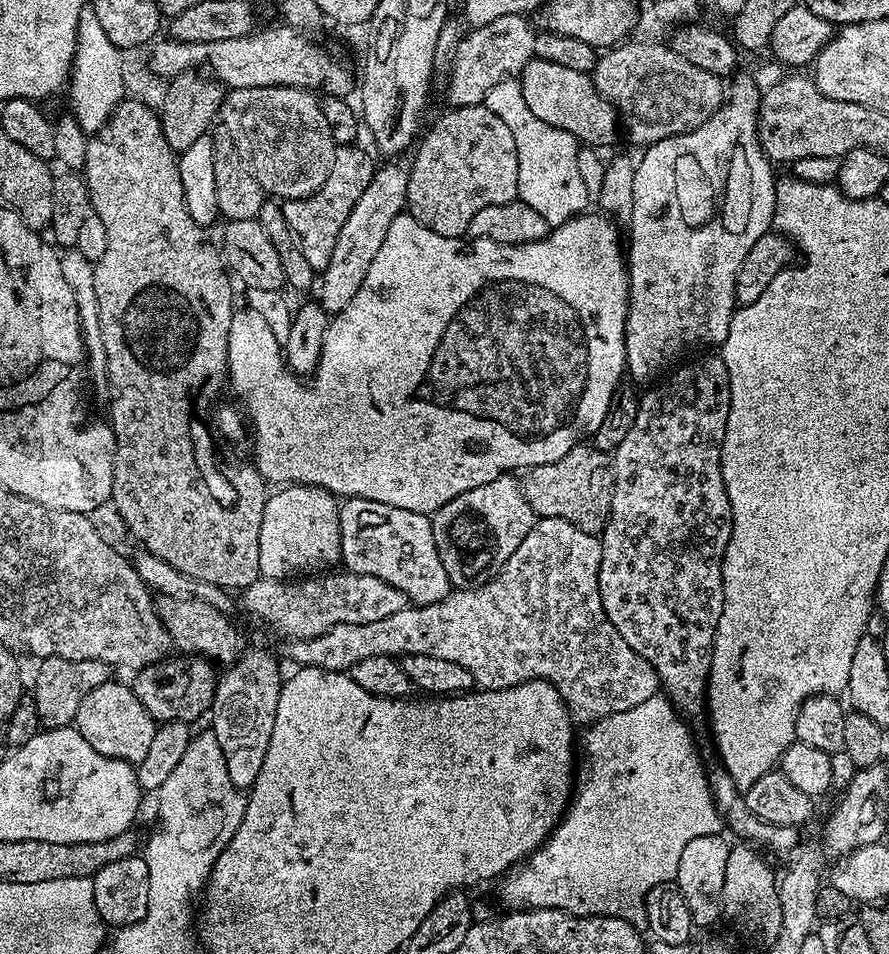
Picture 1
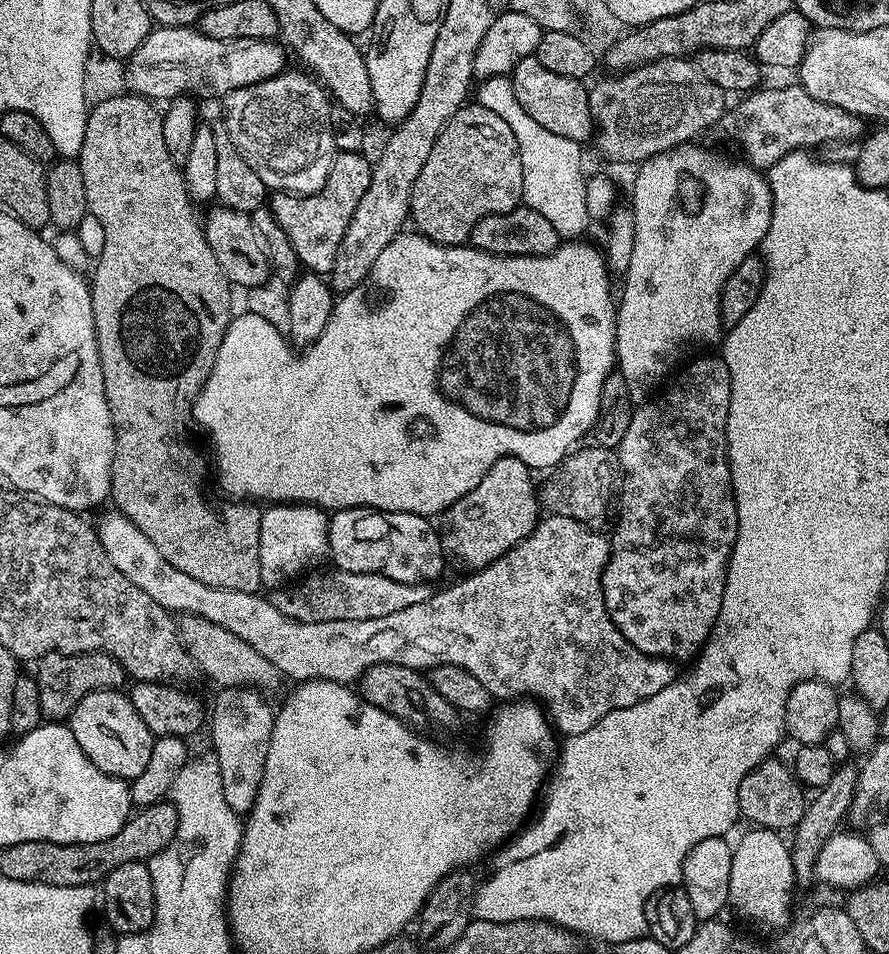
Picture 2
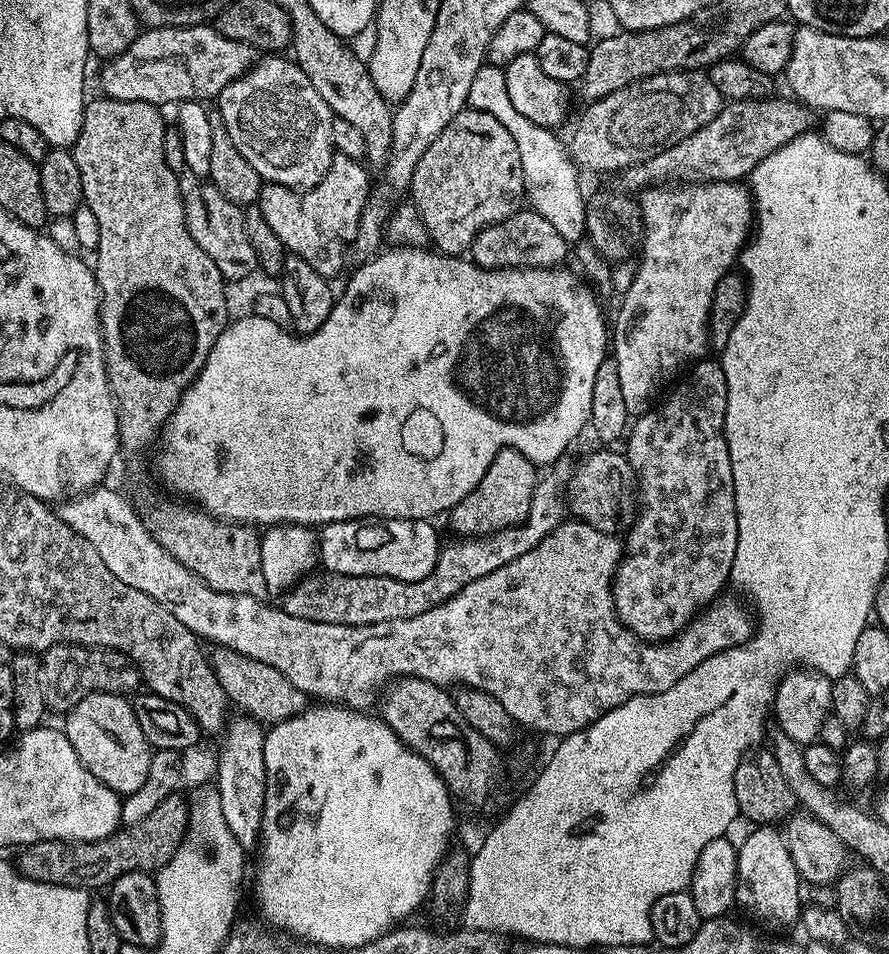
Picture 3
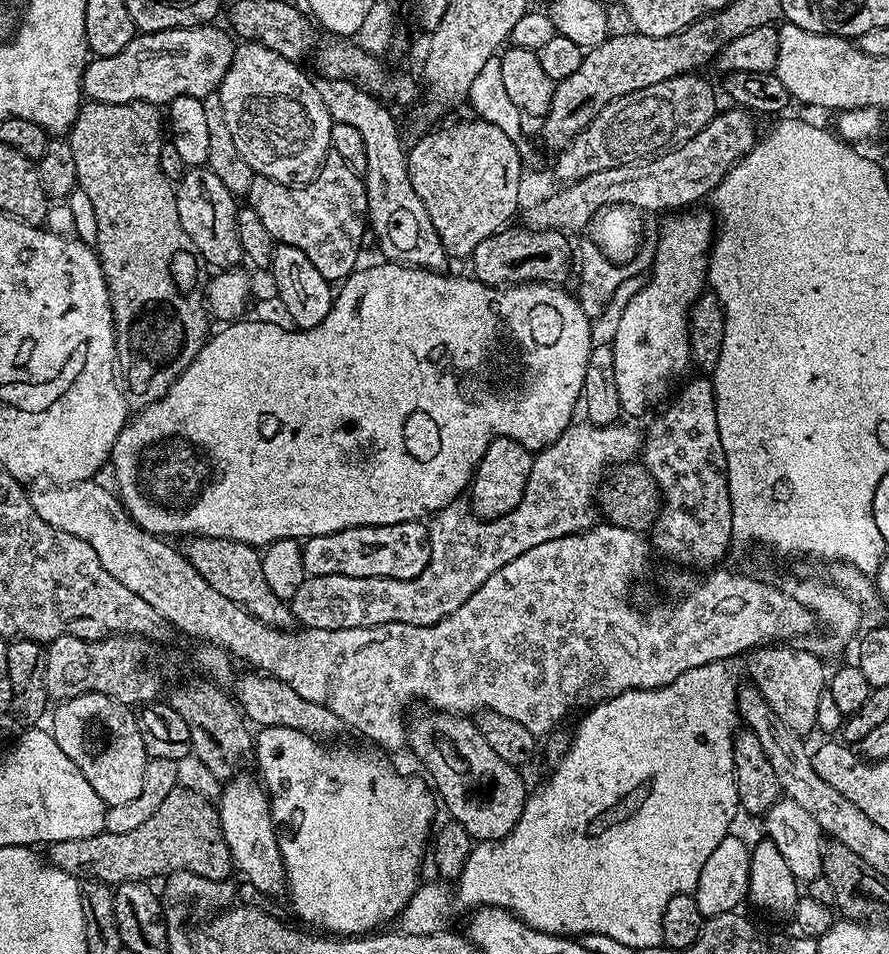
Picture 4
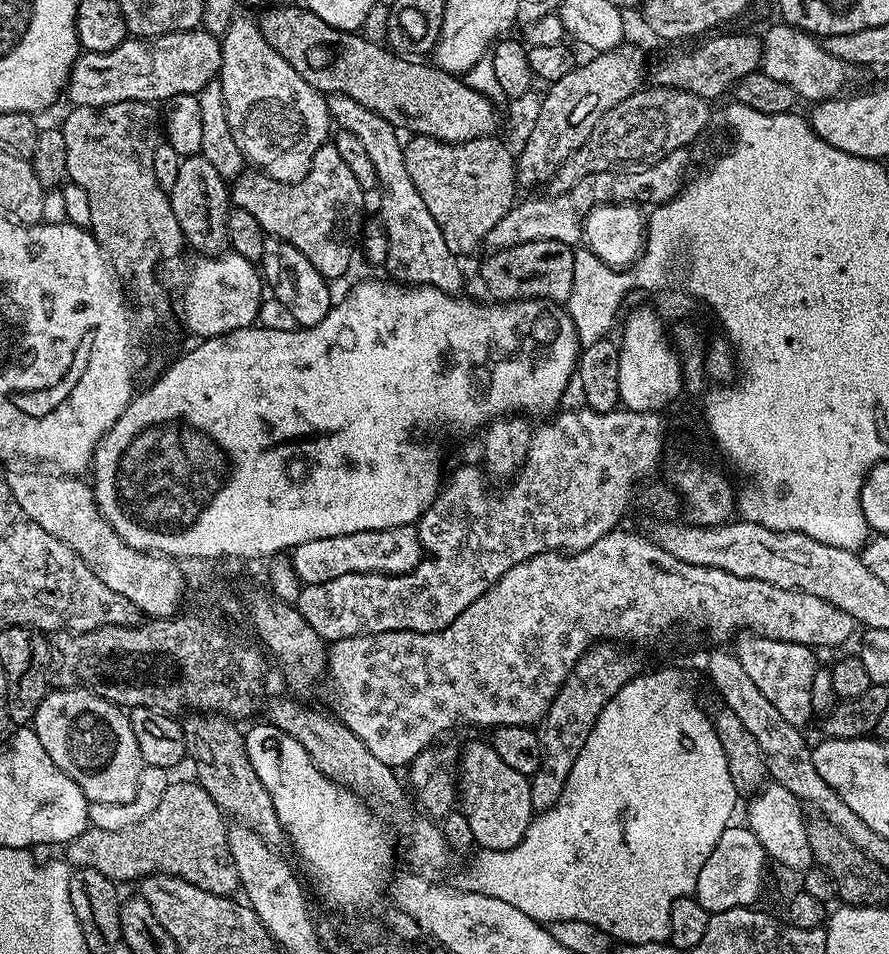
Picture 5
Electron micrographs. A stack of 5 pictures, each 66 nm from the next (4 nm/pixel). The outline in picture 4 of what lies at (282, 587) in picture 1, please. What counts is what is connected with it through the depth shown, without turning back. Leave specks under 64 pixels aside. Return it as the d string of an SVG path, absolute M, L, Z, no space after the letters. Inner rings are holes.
M574 422L570 425L550 447L543 448L542 451L535 453L532 461L532 469L530 470L530 478L526 482L524 500L514 510L510 510L510 514L499 516L493 520L482 520L472 511L471 507L464 502L447 504L441 512L435 513L428 524L428 533L430 534L430 562L426 566L426 570L422 570L422 574L418 578L410 578L409 580L378 578L377 576L374 578L350 578L349 576L339 576L338 574L310 576L304 579L302 586L298 586L298 590L292 595L290 607L293 617L306 628L342 630L343 628L369 628L370 626L389 624L390 622L402 622L403 624L413 624L414 626L430 626L434 622L438 622L442 618L454 614L454 610L458 610L458 606L462 606L462 602L466 602L466 598L470 598L470 594L474 594L474 590L478 590L478 586L482 586L482 582L486 582L486 578L490 578L490 574L494 574L494 570L502 570L502 566L506 566L506 562L514 562L514 558L518 558L518 554L526 554L526 550L534 550L534 546L542 546L542 542L550 542L554 538L562 538L575 532L583 532L585 528L590 528L593 524L597 523L598 508L594 501L597 499L598 489L606 476L604 464L610 463L611 460L616 460L615 462L632 462L635 461L642 452L641 429L631 428L630 425L624 423L628 422L620 422L615 426L609 426L607 428L599 428L596 424L587 422L581 422L581 424L580 422Z

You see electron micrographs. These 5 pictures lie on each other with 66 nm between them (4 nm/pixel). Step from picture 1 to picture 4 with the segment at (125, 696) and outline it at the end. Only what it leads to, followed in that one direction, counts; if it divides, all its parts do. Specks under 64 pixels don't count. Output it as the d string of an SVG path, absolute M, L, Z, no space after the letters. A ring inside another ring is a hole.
M93 692L57 703L55 708L50 725L54 742L82 770L84 783L94 786L94 794L102 798L104 805L120 807L138 798L150 757L138 730L136 712L106 694Z

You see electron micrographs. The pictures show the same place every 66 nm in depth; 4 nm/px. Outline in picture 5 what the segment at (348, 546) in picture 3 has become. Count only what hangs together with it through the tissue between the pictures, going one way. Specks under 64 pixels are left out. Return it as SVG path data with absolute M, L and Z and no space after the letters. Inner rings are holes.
M410 524L386 530L362 530L354 534L338 534L338 538L314 538L314 542L302 542L302 546L291 549L290 555L301 585L321 584L330 578L342 578L342 574L355 572L382 572L386 576L400 576L403 572L415 570L425 557L420 533Z

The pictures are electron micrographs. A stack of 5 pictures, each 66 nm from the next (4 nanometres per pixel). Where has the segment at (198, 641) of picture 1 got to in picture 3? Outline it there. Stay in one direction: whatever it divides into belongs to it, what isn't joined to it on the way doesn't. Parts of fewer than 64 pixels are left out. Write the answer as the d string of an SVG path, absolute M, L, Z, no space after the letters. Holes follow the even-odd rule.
M213 647L210 652L210 663L218 682L222 682L222 690L226 690L229 701L240 707L243 713L271 726L288 720L303 712L308 706L308 697L298 690L286 674L278 674L274 666L266 666L266 662L254 662L242 654L229 648Z

